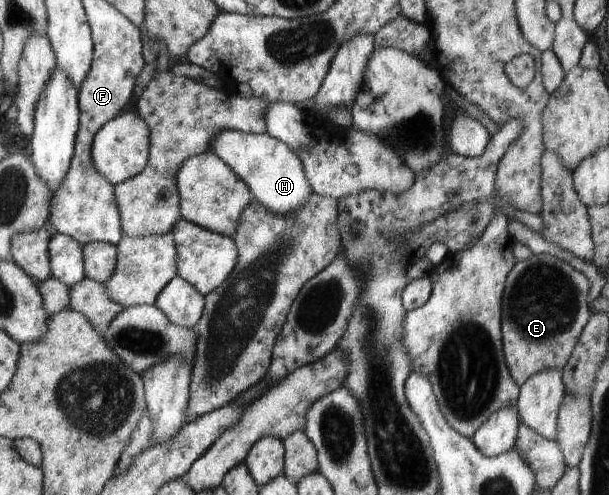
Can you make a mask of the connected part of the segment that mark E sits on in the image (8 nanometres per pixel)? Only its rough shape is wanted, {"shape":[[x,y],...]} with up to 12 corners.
{"shape":[[549,254],[517,261],[501,298],[521,387],[564,368],[591,284]]}

